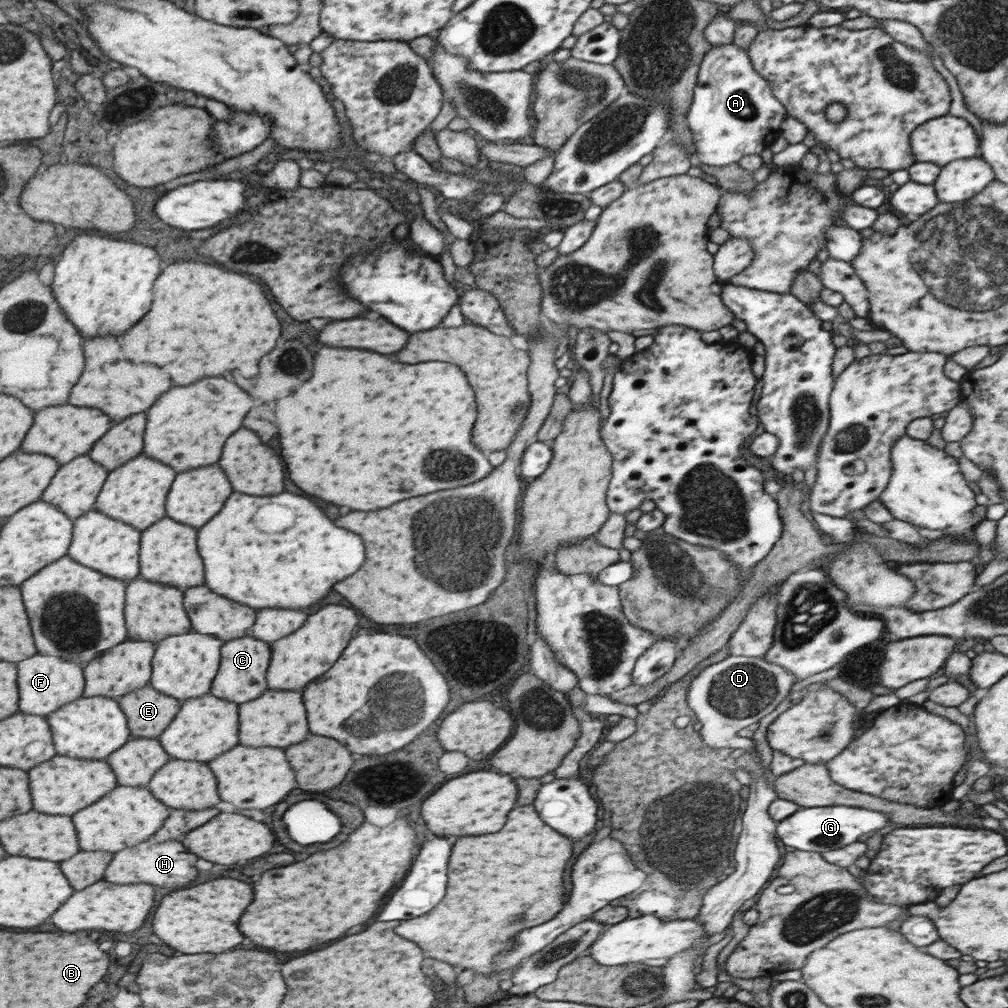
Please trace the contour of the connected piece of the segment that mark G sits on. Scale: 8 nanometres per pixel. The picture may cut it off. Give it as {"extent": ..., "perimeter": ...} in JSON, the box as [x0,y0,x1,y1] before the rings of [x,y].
{"extent":[777,806,890,854],"perimeter":[[[829,806],[829,807],[800,807],[784,820],[777,822],[777,837],[785,845],[792,846],[796,850],[814,851],[822,854],[829,850],[838,850],[858,841],[862,834],[880,830],[882,826],[890,824],[890,816],[881,812],[870,812],[860,807]]]}

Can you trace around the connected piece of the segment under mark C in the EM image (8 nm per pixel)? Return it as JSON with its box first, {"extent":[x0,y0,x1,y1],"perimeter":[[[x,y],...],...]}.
{"extent":[211,634,271,706],"perimeter":[[[247,634],[224,643],[222,664],[211,684],[211,694],[235,702],[238,706],[258,698],[267,689],[267,668],[271,661],[271,645]]]}

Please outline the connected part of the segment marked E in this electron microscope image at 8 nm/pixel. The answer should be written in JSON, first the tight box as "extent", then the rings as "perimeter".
{"extent":[118,684,182,738],"perimeter":[[[149,684],[142,689],[125,694],[118,699],[118,702],[128,718],[130,732],[135,738],[159,738],[182,708],[182,702],[179,699],[162,694]]]}

